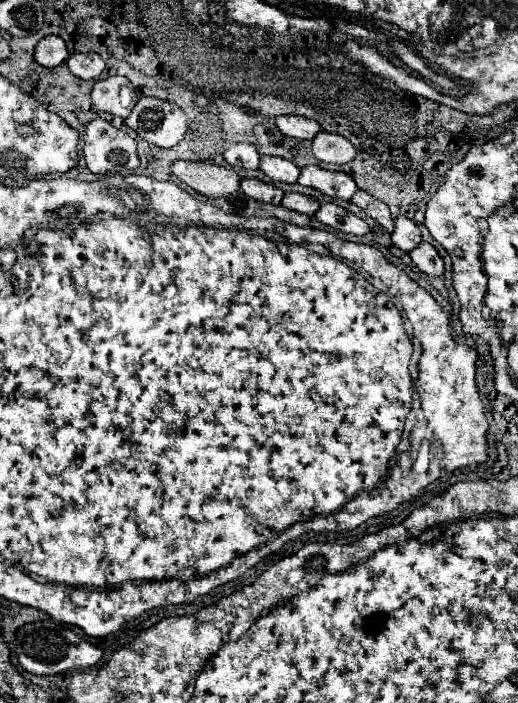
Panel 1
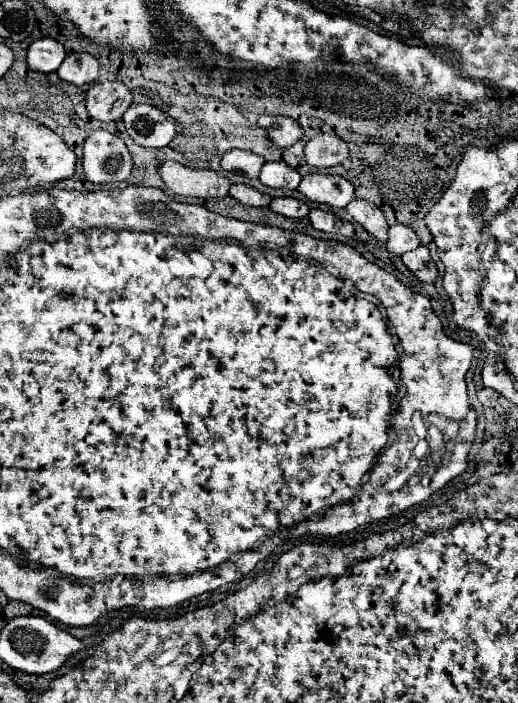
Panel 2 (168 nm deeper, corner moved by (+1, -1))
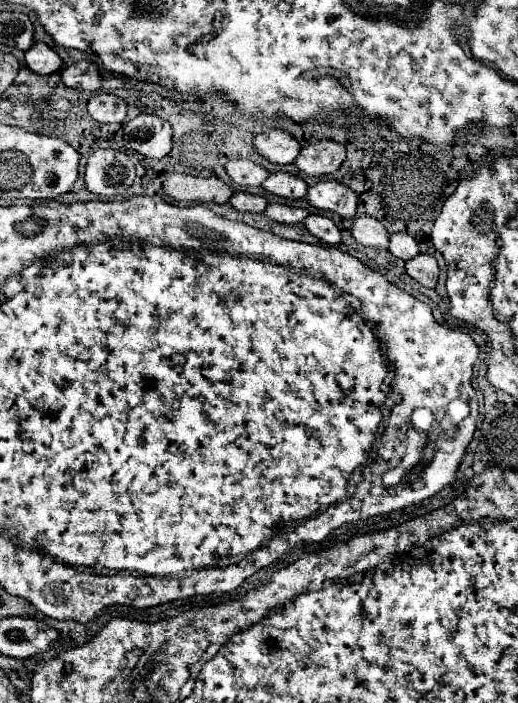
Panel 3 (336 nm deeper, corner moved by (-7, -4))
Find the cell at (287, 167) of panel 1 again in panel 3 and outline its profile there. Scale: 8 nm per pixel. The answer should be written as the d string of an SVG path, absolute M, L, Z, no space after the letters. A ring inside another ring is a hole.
M287 172L271 174L261 186L267 192L275 196L283 196L283 198L305 198L307 194L307 184L299 176L293 176Z

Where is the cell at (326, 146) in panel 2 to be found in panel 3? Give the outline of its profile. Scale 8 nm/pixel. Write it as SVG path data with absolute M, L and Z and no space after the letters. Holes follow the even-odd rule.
M319 140L305 146L295 158L295 166L299 172L307 176L329 176L333 174L345 160L345 146L333 140Z

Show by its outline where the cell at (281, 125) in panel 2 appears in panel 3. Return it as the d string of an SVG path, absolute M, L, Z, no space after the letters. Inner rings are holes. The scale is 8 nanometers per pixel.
M271 128L255 136L253 148L257 154L261 154L273 164L291 164L301 152L299 142L281 128Z

